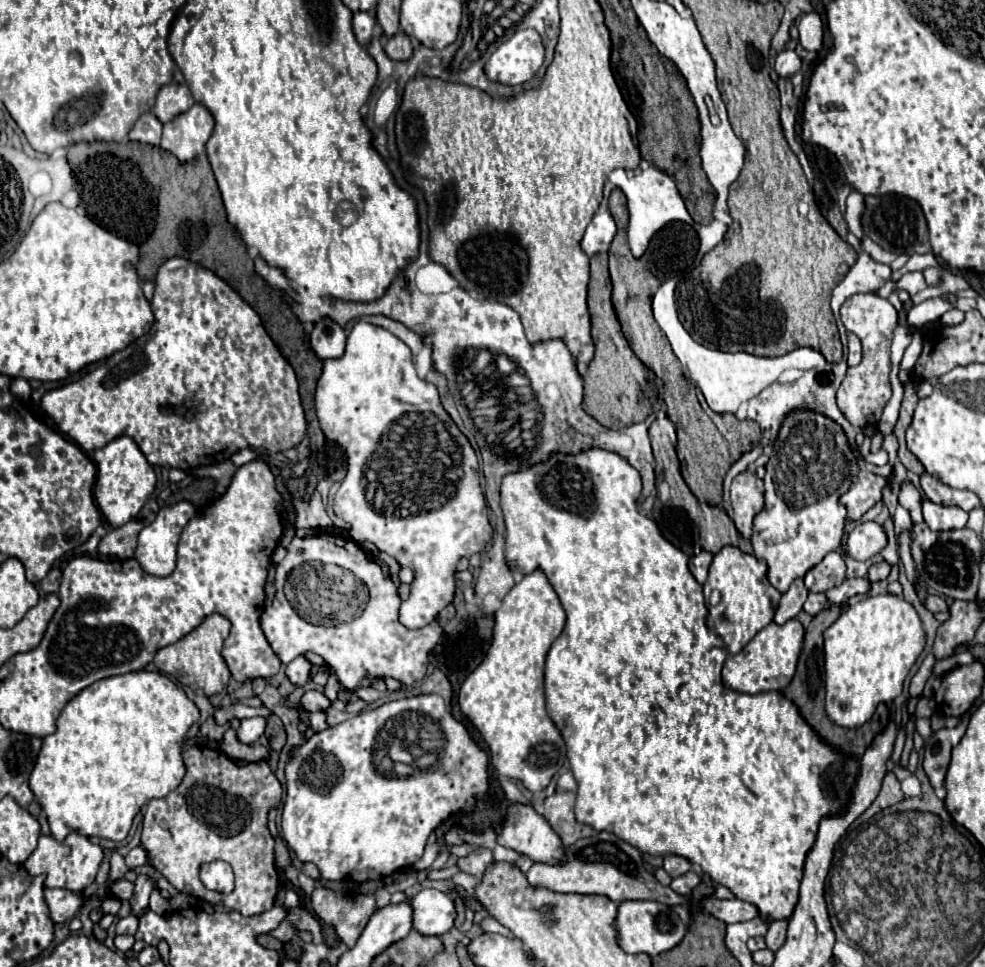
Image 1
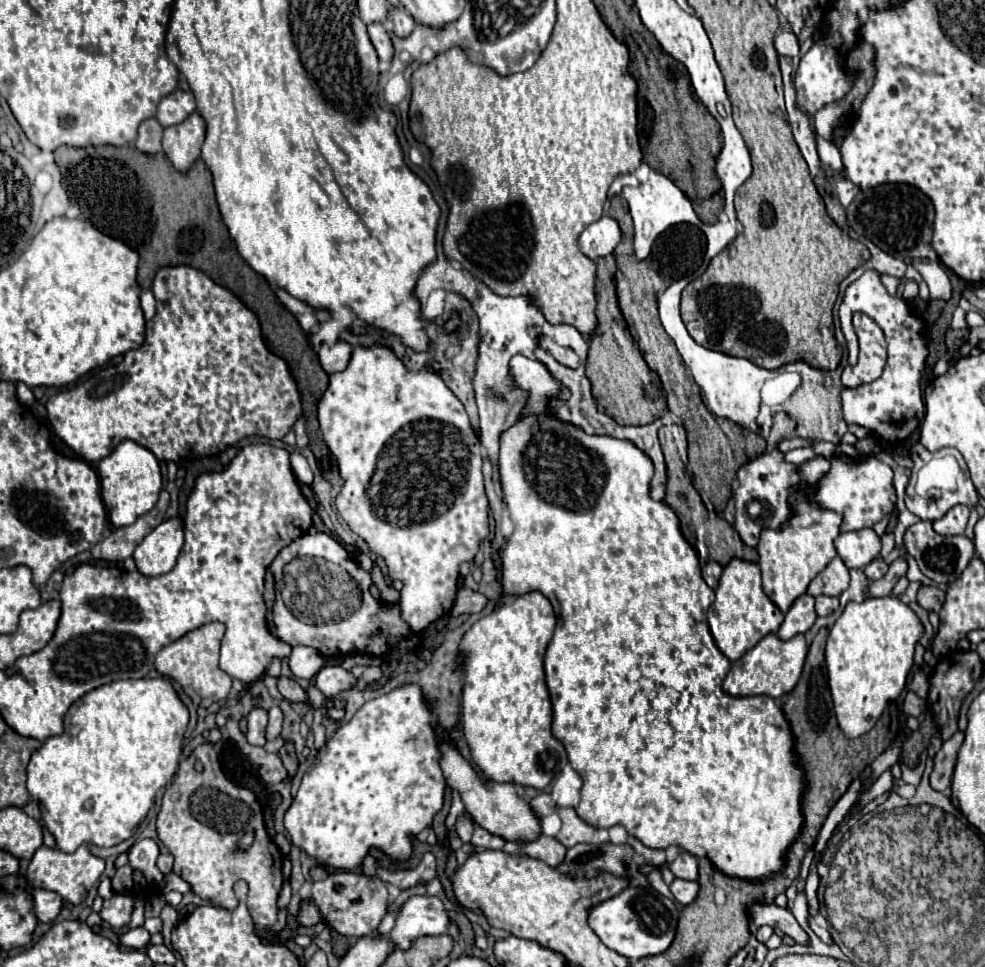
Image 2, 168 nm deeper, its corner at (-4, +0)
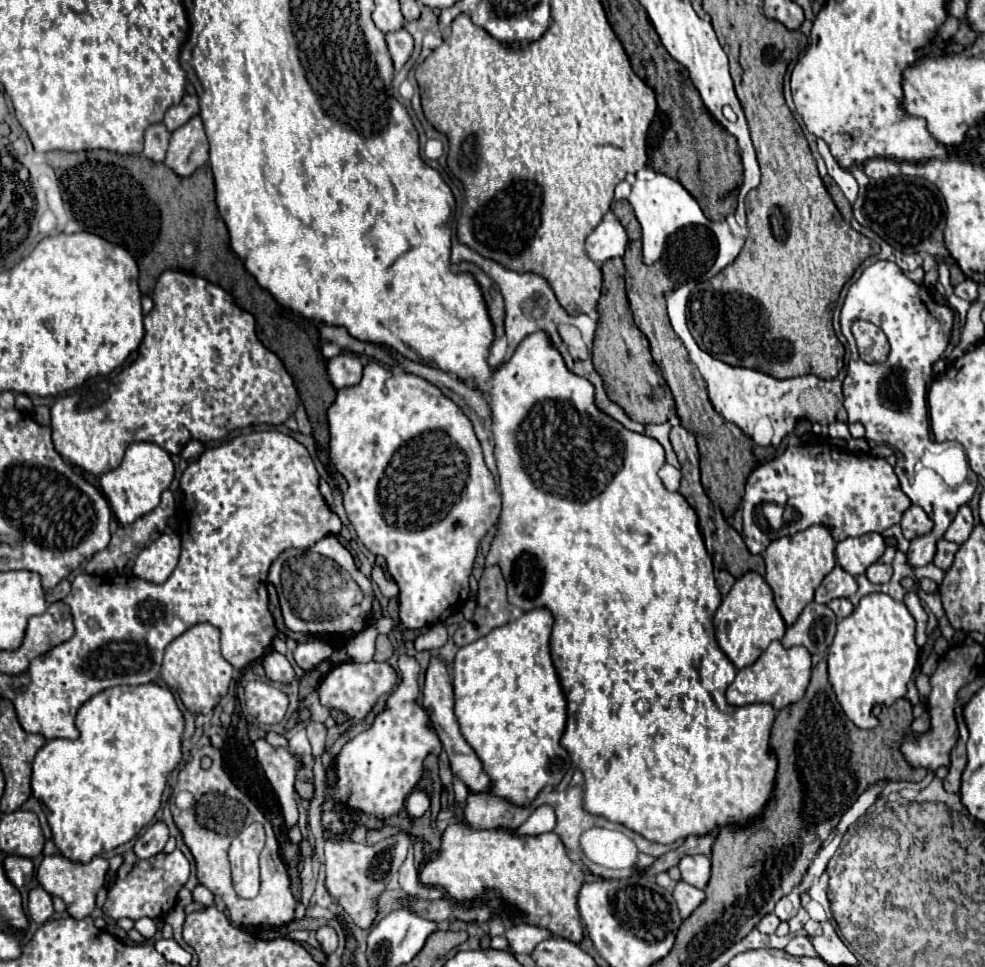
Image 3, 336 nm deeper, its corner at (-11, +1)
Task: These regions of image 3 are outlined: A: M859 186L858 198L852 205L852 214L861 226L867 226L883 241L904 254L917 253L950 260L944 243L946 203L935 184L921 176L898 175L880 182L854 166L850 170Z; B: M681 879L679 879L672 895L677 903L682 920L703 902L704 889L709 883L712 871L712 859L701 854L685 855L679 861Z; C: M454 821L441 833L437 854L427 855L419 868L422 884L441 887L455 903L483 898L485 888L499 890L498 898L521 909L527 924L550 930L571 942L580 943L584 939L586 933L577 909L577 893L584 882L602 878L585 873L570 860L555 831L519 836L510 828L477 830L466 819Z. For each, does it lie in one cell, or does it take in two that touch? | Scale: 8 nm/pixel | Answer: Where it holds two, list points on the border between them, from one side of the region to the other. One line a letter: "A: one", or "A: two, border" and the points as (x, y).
A: one
B: two, border (680, 879), (692, 885), (703, 890)
C: one

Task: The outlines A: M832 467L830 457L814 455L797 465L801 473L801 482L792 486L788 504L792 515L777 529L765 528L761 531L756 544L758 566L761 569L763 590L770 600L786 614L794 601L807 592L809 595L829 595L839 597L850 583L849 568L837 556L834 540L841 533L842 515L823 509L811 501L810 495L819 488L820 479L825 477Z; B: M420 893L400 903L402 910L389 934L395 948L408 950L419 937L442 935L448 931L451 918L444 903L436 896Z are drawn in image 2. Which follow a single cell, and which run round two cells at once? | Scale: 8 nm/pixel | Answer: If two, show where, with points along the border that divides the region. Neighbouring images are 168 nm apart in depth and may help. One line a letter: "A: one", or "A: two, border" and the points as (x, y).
A: two, border (837, 556), (807, 585), (807, 591)
B: one

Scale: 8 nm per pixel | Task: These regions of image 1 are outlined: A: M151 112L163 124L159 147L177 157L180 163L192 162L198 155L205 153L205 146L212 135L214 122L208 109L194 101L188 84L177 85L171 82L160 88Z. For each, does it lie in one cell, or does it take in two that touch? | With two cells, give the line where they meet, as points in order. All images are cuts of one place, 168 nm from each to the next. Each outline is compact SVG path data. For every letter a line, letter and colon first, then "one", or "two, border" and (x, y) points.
A: two, border (194, 101), (186, 110), (163, 124)

